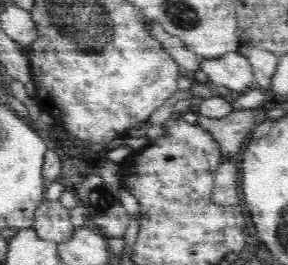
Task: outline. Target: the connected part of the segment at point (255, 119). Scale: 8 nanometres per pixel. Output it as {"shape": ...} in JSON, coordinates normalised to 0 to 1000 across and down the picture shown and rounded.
{"shape":[[[851,411],[813,419],[778,445],[736,449],[688,438],[684,475],[701,479],[757,536],[774,604],[816,604],[833,589],[861,506],[906,460],[910,415]]]}

